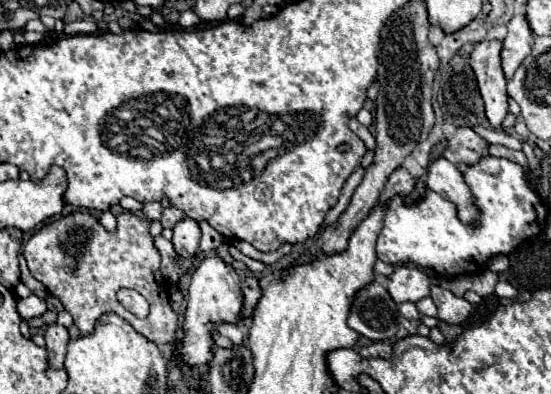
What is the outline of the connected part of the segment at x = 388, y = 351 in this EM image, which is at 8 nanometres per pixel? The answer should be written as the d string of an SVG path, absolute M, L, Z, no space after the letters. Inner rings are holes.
M378 341L378 343L372 343L368 347L362 347L360 355L362 357L382 357L382 359L388 359L392 355L392 347L388 343L384 343L384 341Z

